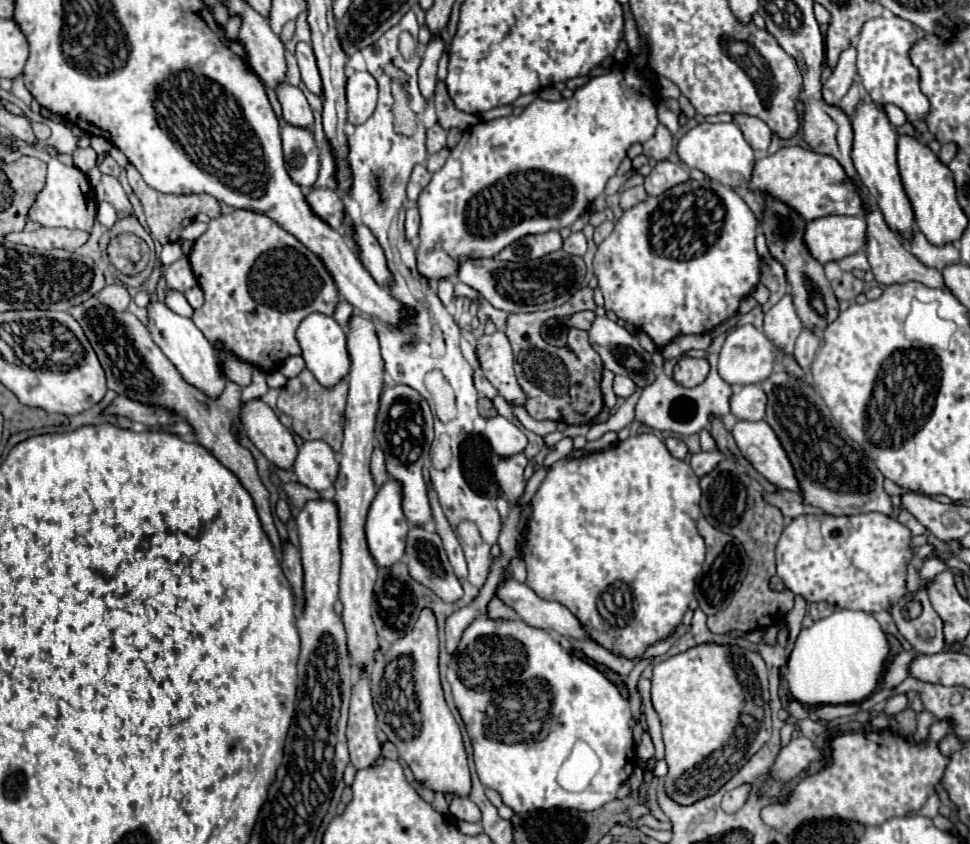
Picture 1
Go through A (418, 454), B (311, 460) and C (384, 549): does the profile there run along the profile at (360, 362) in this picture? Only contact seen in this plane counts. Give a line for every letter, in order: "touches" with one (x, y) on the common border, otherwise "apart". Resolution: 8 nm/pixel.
A: touches (375, 415)
B: touches (337, 470)
C: touches (365, 534)

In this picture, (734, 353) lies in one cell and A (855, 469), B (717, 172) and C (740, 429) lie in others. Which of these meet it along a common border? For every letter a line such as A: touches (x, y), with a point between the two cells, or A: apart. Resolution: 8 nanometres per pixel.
A: touches (767, 376)
B: apart
C: apart

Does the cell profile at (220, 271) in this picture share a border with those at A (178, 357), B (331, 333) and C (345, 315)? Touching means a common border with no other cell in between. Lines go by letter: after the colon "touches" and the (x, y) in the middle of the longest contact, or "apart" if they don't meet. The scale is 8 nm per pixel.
A: touches (201, 331)
B: touches (301, 322)
C: touches (336, 307)

